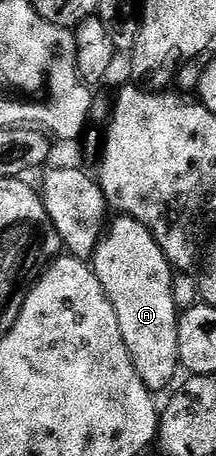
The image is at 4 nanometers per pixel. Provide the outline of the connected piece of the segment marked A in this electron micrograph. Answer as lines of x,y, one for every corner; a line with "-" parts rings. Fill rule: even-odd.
118,215
117,221
108,225
102,235
97,249
93,252
91,267
99,278
111,306
115,306
115,318
119,318
119,331
123,333
123,342
127,346
127,354
131,354
131,362
143,378
143,382
154,394
160,394
179,373
179,330
177,321
179,309
173,297
173,278
175,269
169,259
159,250
159,242
151,238
145,226
135,218

